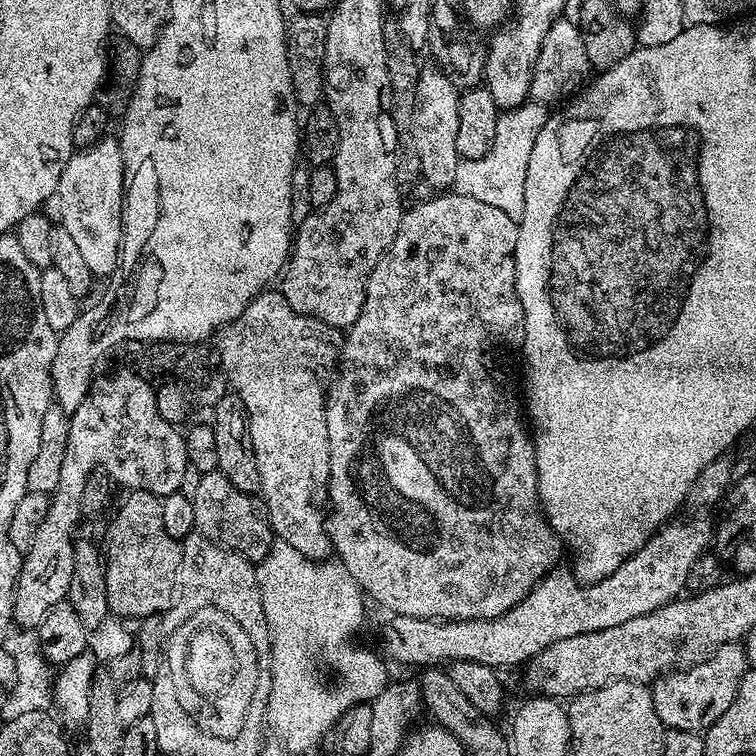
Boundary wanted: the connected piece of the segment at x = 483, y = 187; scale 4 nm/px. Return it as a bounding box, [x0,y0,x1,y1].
[453,102,549,222]

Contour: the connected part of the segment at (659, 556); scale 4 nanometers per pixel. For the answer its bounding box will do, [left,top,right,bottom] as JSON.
[378,516,714,668]

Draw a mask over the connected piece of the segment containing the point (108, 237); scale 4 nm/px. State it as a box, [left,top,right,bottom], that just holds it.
[55,138,124,277]

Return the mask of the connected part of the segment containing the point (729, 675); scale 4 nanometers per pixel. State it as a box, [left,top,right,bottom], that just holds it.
[650,643,749,733]

